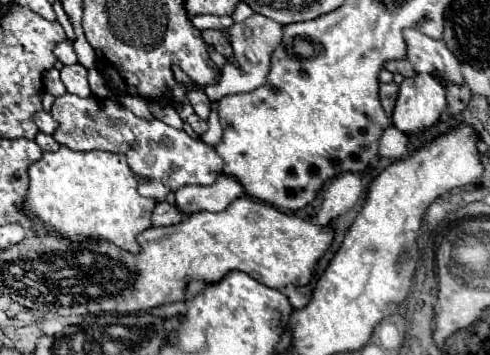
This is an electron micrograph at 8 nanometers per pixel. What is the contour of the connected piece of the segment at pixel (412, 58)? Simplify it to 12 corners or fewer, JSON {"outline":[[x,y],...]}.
{"outline":[[403,31],[407,61],[417,73],[461,83],[457,57],[443,39]]}

